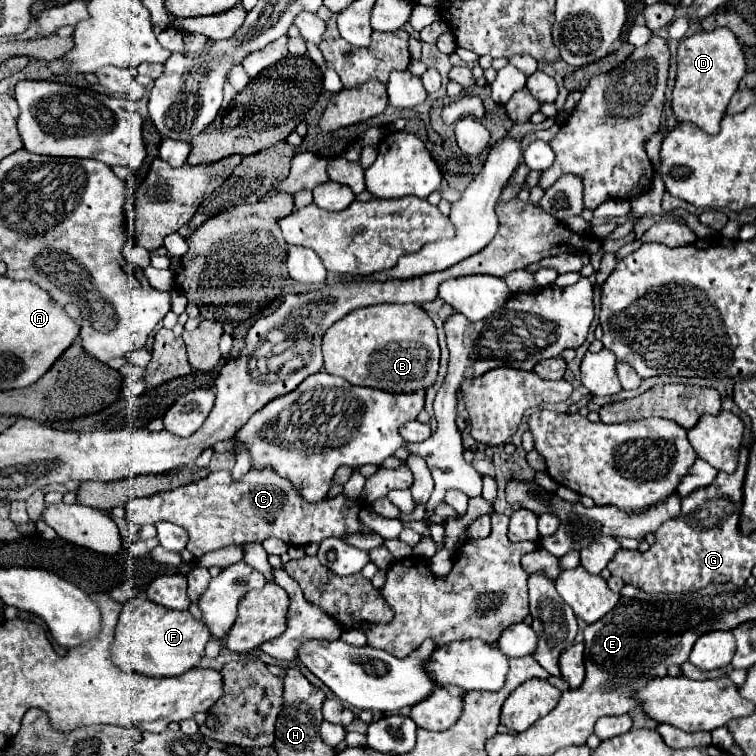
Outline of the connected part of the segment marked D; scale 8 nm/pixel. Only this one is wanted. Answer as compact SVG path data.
M717 28L713 32L697 32L679 42L677 50L677 80L673 88L673 114L677 122L693 122L707 134L719 132L719 122L727 110L727 104L739 82L747 74L745 52L735 34L729 28Z

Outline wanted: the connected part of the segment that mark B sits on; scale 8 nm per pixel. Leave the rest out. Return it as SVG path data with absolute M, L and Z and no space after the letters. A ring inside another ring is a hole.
M379 304L349 312L323 336L323 368L351 384L385 392L427 390L439 370L437 330L427 312L417 304Z

